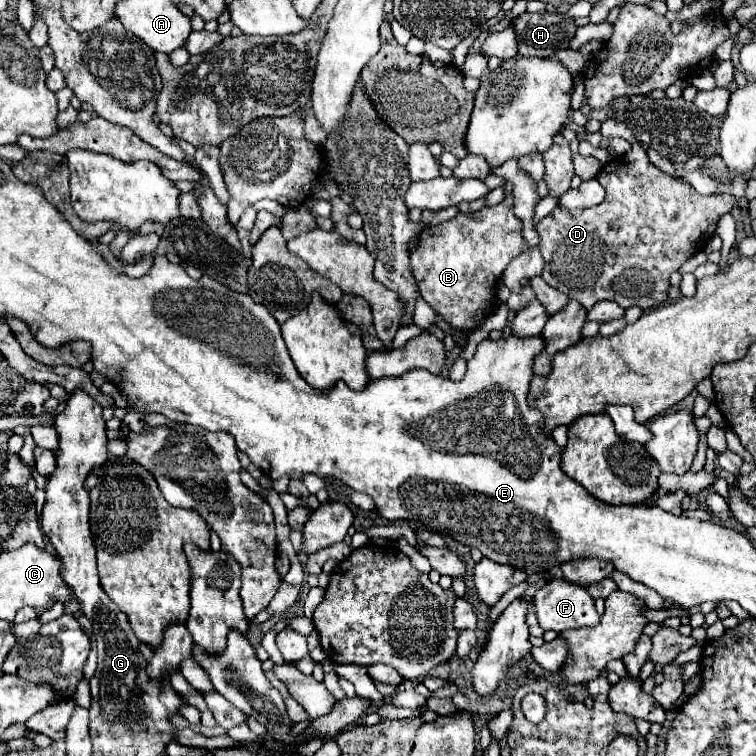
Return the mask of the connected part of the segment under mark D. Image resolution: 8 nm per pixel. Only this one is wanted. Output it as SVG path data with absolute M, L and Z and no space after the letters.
M635 143L629 153L613 157L599 171L597 181L607 193L603 203L581 211L561 211L559 207L555 207L537 223L537 231L541 235L539 249L545 259L545 283L565 293L569 299L579 301L585 309L591 309L597 301L603 299L611 299L623 309L637 305L643 311L665 303L669 275L677 271L691 255L705 249L709 239L715 235L721 215L729 213L735 206L747 209L749 204L745 197L735 199L733 195L725 193L699 195L685 179L675 179L657 169L647 159L647 153L639 143Z

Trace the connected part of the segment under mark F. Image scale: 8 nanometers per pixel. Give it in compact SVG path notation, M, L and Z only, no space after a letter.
M551 579L541 587L533 599L535 613L543 631L567 631L579 627L593 627L599 623L595 601L585 587L565 583L565 579Z

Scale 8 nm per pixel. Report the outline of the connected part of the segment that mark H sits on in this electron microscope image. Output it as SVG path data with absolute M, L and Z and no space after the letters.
M523 13L511 21L511 27L519 39L517 55L521 57L555 57L577 29L573 19L557 13Z

